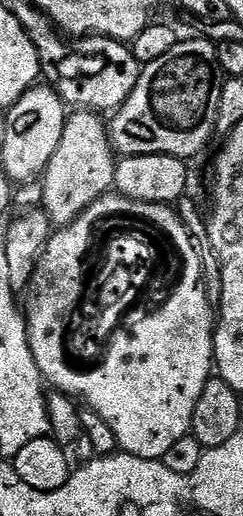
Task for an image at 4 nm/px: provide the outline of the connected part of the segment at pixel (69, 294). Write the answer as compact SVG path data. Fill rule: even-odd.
M115 192L104 194L97 202L90 204L90 208L86 208L77 216L70 230L71 233L84 234L84 246L88 251L81 256L77 266L68 262L66 255L60 254L56 258L56 270L50 271L49 274L37 273L34 285L30 290L32 299L29 300L28 306L26 305L24 310L24 319L28 322L28 339L30 348L34 352L34 360L40 369L40 375L44 377L45 383L49 387L59 390L73 400L79 400L110 426L111 432L114 432L116 437L116 445L123 453L133 454L139 458L162 460L169 448L191 431L198 396L202 396L202 388L206 388L208 379L214 374L212 349L216 335L216 318L214 317L214 307L206 300L206 292L203 291L202 265L194 237L172 206L146 204L138 200L130 200ZM75 322L76 330L68 330L68 326L74 325Z

